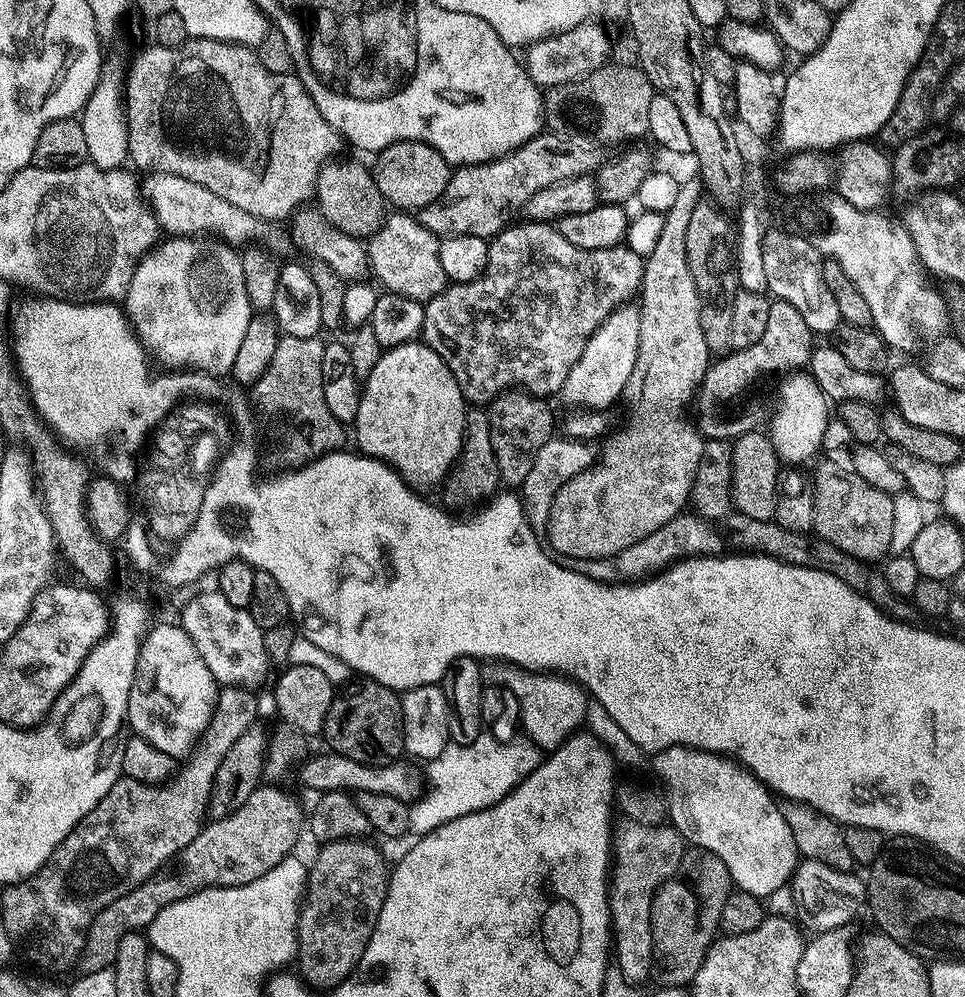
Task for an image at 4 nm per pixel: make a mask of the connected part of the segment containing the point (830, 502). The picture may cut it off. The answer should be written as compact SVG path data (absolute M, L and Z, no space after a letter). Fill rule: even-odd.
M824 460L811 477L813 492L813 524L815 535L830 546L838 546L846 554L865 562L880 562L890 553L890 537L894 531L894 502L887 492L878 490L858 478L847 463Z

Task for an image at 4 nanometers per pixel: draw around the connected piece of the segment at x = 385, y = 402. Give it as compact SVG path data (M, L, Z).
M413 342L389 348L381 351L378 366L374 366L368 379L363 381L354 425L355 447L365 456L391 464L413 490L425 490L435 484L437 487L443 485L445 476L460 457L465 415L466 401L454 374L450 374L450 366L446 366L446 362L442 362L428 344Z

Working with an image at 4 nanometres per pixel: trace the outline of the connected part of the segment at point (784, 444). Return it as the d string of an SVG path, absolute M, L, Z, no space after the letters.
M806 372L790 377L782 386L772 416L768 437L776 456L788 466L801 465L823 447L825 430L830 419L830 402L813 377Z

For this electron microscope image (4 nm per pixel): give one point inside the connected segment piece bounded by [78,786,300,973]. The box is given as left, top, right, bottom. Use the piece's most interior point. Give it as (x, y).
(239, 846)

